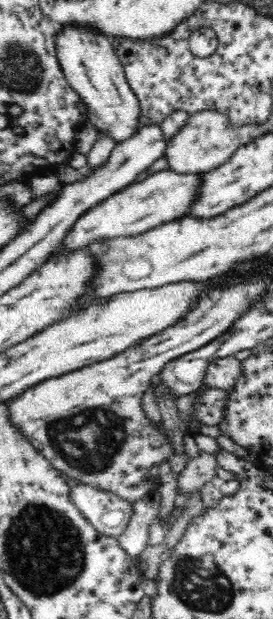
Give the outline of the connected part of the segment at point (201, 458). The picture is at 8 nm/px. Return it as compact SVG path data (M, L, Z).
M200 451L197 457L190 457L184 469L175 476L179 494L191 494L199 491L204 484L216 480L216 468L219 466L216 454Z

